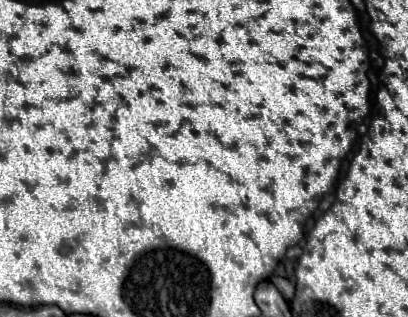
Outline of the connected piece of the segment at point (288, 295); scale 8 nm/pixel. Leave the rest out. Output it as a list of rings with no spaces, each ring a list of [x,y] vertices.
[[[273,275],[270,278],[270,281],[275,284],[286,300],[292,300],[295,294],[295,287],[289,280],[277,275]]]

